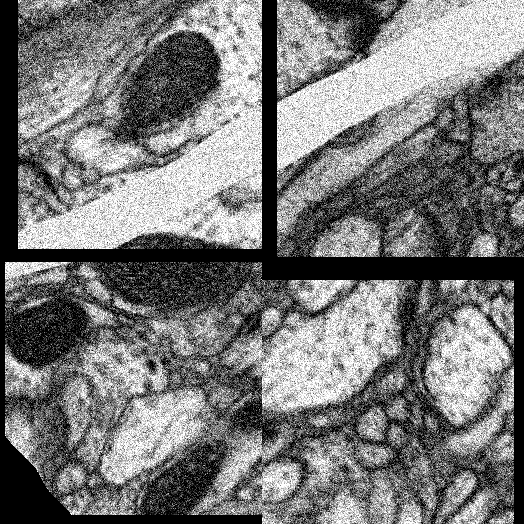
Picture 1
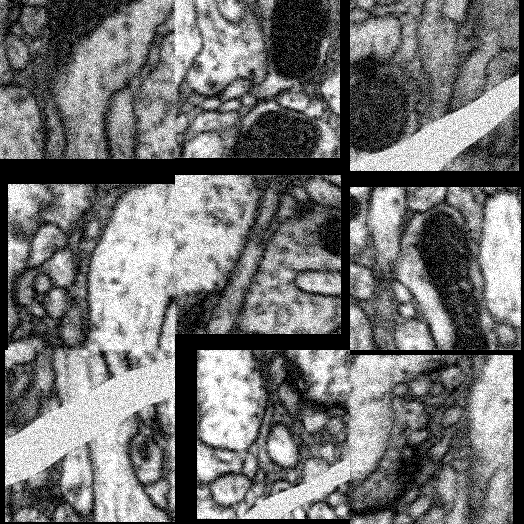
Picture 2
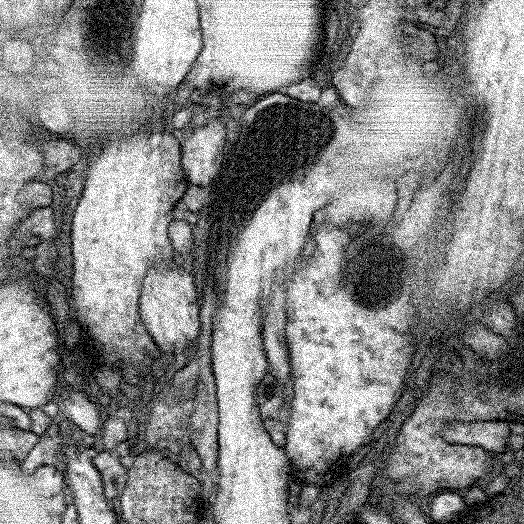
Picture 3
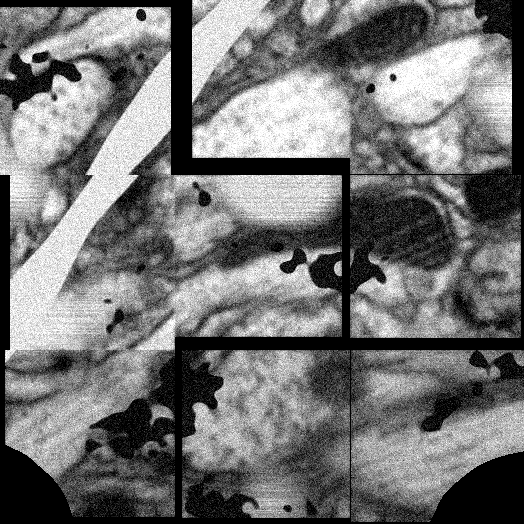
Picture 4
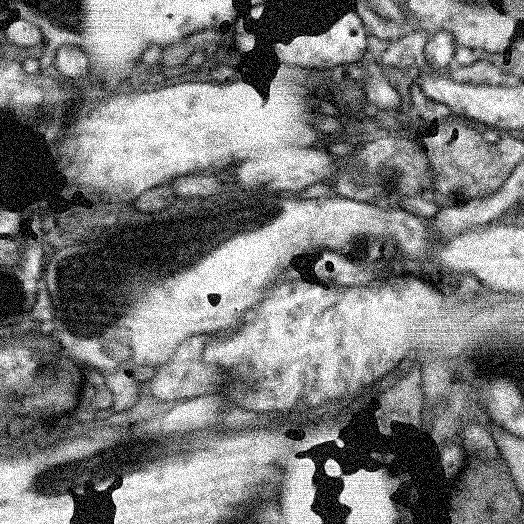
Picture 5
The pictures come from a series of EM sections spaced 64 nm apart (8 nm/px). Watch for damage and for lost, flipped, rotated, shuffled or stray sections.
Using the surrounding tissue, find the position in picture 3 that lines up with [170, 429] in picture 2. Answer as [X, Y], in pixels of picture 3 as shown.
[298, 372]

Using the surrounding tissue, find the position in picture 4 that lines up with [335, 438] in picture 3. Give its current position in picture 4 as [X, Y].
[194, 443]

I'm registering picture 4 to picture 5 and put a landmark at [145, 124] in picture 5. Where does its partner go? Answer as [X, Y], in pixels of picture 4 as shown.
[286, 110]

